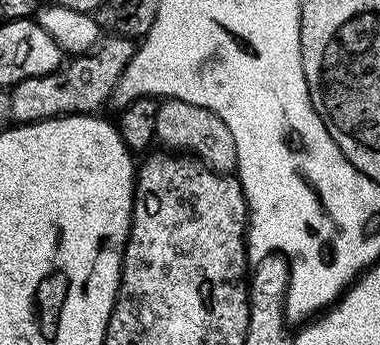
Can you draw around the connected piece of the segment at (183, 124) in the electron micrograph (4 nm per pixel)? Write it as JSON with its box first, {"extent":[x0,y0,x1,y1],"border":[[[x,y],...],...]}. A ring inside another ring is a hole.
{"extent":[155,97,239,175],"border":[[[176,97],[159,101],[155,140],[168,150],[178,151],[202,161],[208,169],[213,169],[220,175],[230,174],[239,163],[237,143],[233,139],[233,134],[229,132],[229,127],[225,127],[225,123],[221,123],[221,119],[213,115],[213,111],[197,107],[193,103],[185,103]]]}

